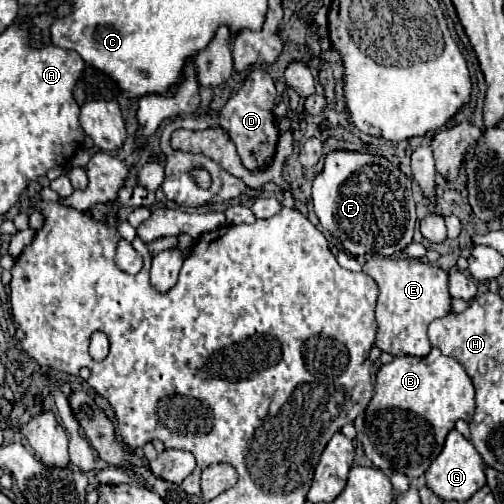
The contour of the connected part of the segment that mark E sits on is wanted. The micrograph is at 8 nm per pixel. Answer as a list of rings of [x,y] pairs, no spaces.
[[[370,258],[362,272],[378,284],[376,302],[376,346],[392,356],[428,356],[432,346],[428,342],[428,324],[450,314],[448,274],[426,260],[414,258]]]

